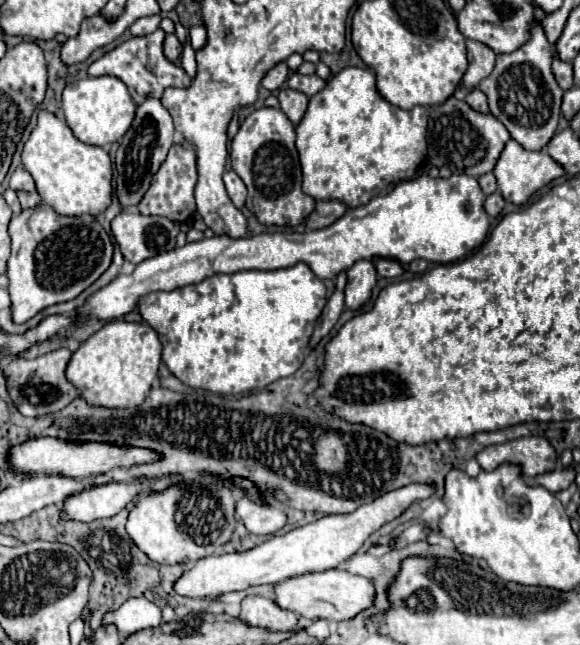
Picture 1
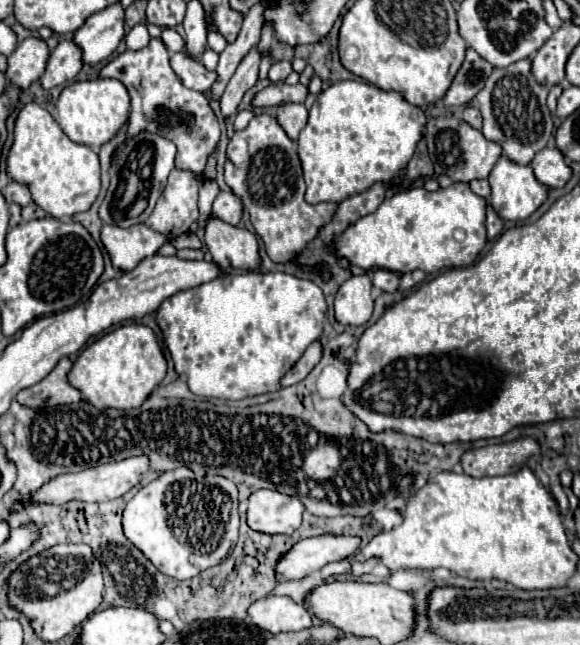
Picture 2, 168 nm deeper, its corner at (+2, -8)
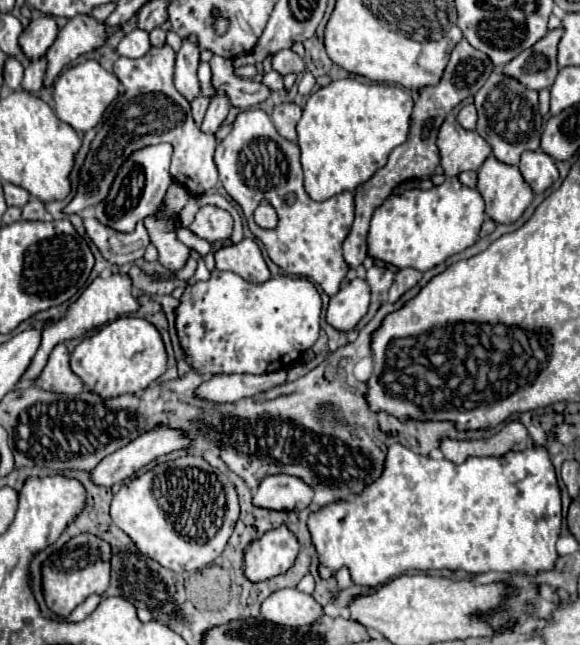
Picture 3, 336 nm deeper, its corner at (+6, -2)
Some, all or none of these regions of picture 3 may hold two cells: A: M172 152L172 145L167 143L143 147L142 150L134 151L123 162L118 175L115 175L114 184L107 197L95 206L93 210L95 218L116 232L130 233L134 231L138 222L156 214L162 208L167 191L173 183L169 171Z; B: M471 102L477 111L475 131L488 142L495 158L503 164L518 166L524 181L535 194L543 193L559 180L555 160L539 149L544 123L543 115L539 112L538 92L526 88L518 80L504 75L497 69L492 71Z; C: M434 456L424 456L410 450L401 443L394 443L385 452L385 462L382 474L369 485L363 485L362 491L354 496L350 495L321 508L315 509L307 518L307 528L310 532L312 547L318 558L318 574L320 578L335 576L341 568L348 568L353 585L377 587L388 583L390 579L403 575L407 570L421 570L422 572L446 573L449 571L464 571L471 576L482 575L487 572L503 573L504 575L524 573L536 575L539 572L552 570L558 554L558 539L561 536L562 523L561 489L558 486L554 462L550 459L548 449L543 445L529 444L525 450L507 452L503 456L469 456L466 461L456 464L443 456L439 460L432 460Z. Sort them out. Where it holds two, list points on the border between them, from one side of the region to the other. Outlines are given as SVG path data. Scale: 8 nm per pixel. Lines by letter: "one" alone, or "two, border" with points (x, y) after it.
A: one
B: two, border (539, 149), (526, 150), (520, 156), (517, 164)
C: one

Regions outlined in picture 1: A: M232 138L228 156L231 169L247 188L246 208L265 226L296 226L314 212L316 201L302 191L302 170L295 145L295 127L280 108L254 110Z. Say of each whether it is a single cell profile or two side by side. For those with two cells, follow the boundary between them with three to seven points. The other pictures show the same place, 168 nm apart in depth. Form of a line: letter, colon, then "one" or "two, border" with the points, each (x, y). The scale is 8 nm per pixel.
A: one

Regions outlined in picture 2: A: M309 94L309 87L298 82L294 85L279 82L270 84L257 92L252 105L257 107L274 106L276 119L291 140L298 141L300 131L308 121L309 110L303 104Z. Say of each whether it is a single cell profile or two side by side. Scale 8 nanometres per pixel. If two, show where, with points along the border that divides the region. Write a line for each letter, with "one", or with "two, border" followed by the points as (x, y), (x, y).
A: two, border (302, 103), (281, 102), (275, 107)

